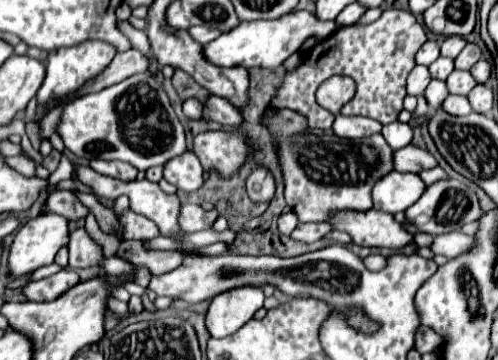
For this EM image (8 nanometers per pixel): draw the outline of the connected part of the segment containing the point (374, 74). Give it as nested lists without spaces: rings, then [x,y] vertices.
[[[384,10],[382,16],[366,26],[352,24],[338,28],[326,40],[320,40],[314,50],[304,52],[304,62],[298,70],[288,72],[278,94],[272,98],[274,108],[292,108],[308,118],[310,128],[330,128],[334,114],[316,102],[318,86],[334,74],[352,76],[356,82],[354,98],[342,106],[340,114],[368,116],[382,124],[394,122],[402,110],[406,96],[406,78],[416,66],[414,54],[426,42],[424,28],[416,22],[414,14],[406,10]]]

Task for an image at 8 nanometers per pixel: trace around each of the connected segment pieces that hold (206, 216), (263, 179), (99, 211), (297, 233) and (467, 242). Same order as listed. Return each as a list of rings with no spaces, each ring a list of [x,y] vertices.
[[[182,204],[178,222],[184,232],[198,232],[198,230],[212,228],[216,218],[218,218],[216,210],[204,210],[198,204]]]
[[[258,168],[246,180],[246,190],[254,204],[268,204],[274,196],[274,178],[264,168]]]
[[[74,191],[79,202],[94,214],[100,229],[106,233],[115,233],[120,226],[118,218],[107,207],[100,204],[92,194]]]
[[[308,222],[308,224],[298,224],[290,238],[296,242],[316,242],[320,240],[326,232],[330,232],[332,228],[326,222]]]
[[[450,232],[434,236],[434,242],[430,244],[430,250],[434,254],[442,254],[446,258],[456,258],[462,252],[468,252],[470,246],[474,246],[474,238],[466,236],[462,232]]]

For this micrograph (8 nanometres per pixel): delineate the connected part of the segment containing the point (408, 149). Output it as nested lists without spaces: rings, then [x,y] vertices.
[[[408,144],[400,150],[394,150],[394,170],[398,172],[420,172],[432,166],[436,166],[436,160],[418,146]]]

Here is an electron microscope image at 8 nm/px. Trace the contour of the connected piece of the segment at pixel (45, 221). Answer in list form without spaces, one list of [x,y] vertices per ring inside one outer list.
[[[40,214],[38,218],[28,220],[20,230],[16,232],[16,238],[10,244],[10,254],[8,254],[8,276],[10,278],[20,278],[26,274],[32,274],[40,266],[48,266],[54,262],[56,252],[60,246],[68,244],[68,222],[58,216],[58,214]]]

